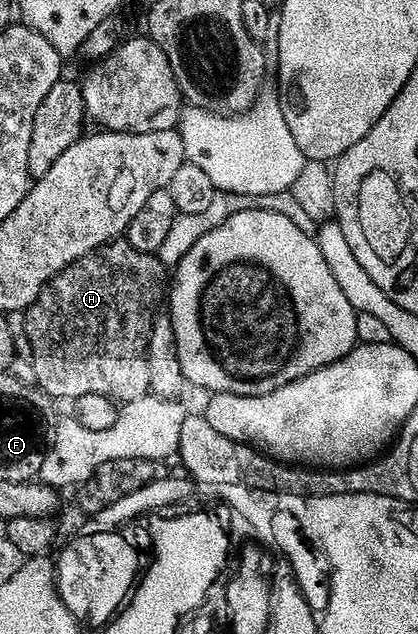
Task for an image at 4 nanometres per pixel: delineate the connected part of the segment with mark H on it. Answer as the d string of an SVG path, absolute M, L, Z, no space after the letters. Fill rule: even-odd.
M115 240L93 254L87 255L67 267L58 277L46 287L42 295L27 310L24 318L26 334L32 348L32 363L36 370L37 385L43 389L50 398L71 398L77 400L84 396L104 396L118 404L135 402L147 397L151 393L149 362L150 362L150 338L153 336L154 324L158 313L158 305L163 305L168 294L168 268L162 263L161 257L153 254L145 254L130 246L126 240Z

